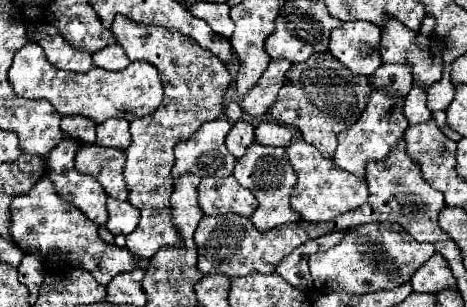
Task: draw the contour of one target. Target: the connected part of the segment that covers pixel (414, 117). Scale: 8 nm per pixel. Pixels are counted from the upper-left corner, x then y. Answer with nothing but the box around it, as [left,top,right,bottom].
[404,86,432,126]

